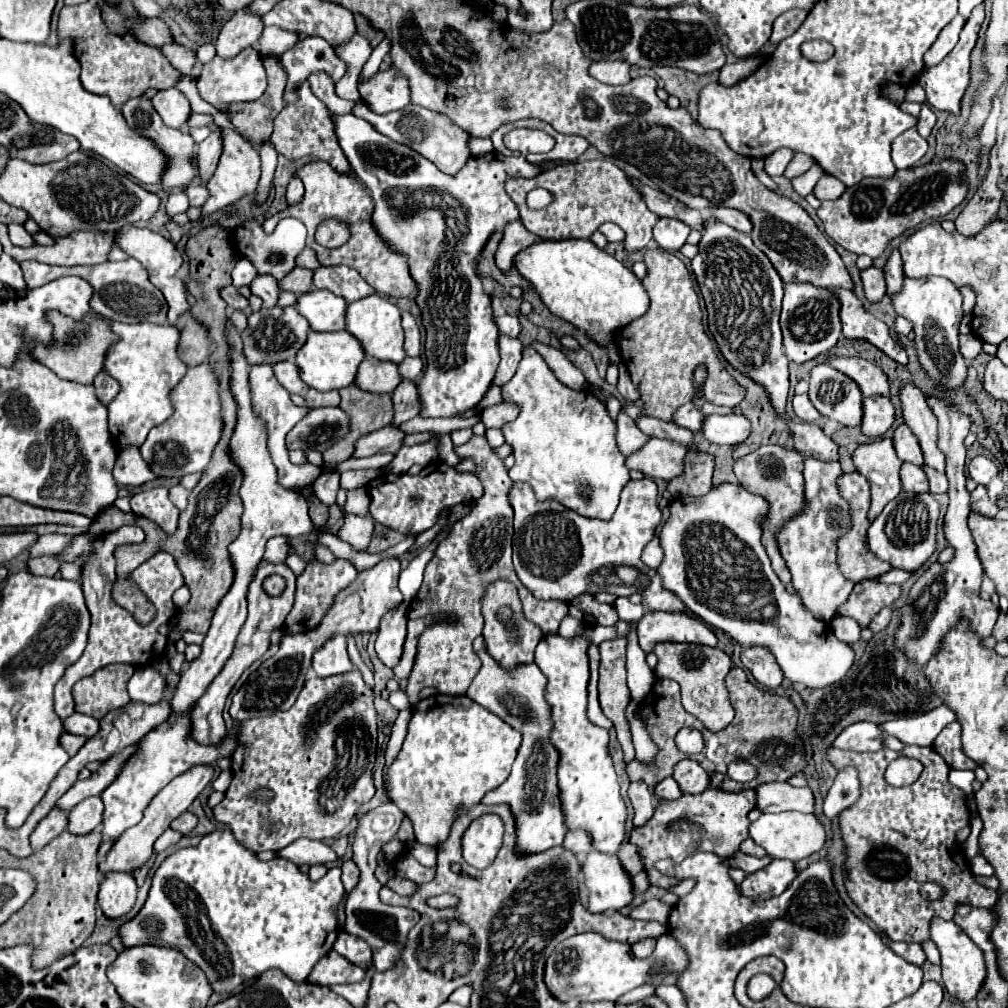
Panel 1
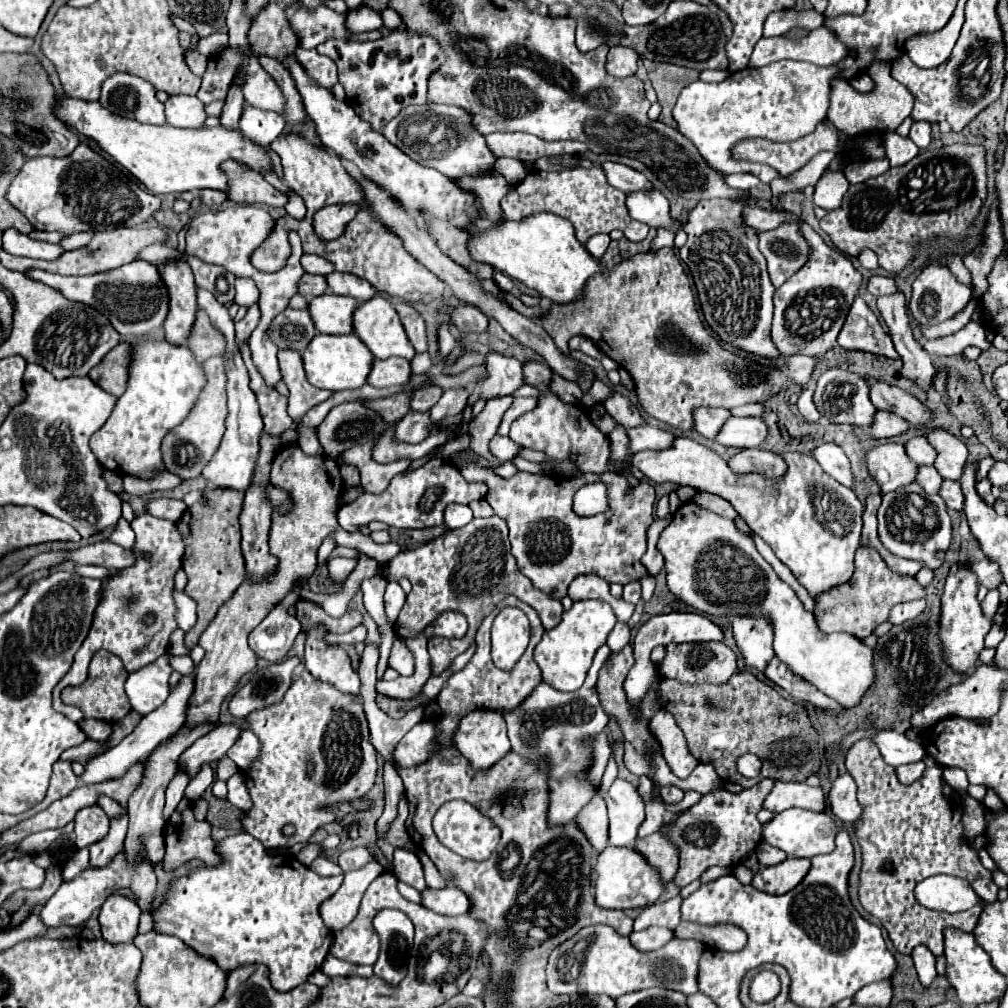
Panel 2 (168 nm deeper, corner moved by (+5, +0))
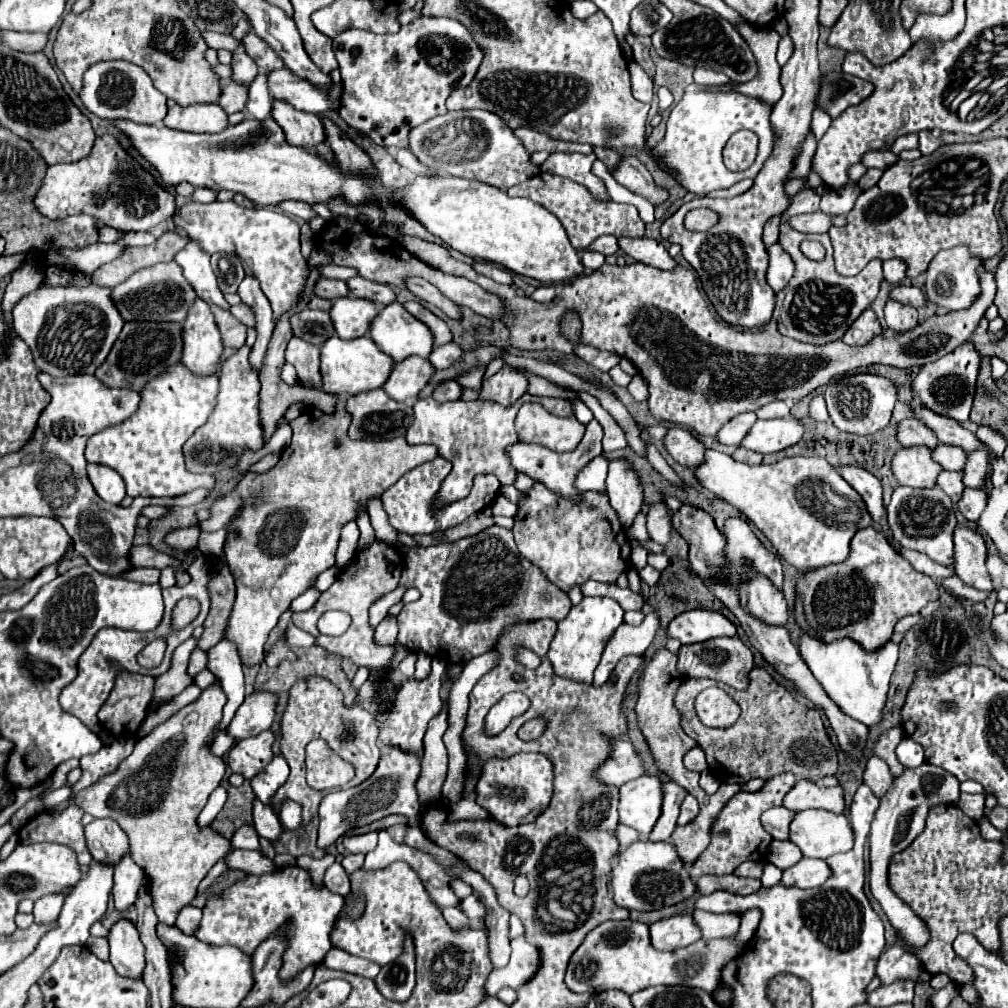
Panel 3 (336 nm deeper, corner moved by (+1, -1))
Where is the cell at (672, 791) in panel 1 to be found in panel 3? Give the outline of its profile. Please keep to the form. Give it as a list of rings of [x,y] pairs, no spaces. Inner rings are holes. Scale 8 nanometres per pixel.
[[[690,794],[690,796],[686,796],[686,800],[682,802],[682,808],[680,808],[680,816],[678,816],[678,824],[680,826],[686,826],[686,824],[690,824],[696,816],[698,816],[698,812],[700,812],[700,806],[698,806],[698,800]]]

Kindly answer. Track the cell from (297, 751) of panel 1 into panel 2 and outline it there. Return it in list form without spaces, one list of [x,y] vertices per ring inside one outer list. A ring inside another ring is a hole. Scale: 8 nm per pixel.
[[[302,671],[296,677],[282,703],[250,713],[246,717],[246,725],[254,731],[254,735],[260,735],[262,747],[260,755],[250,763],[248,769],[242,771],[246,777],[248,793],[252,797],[252,809],[242,813],[240,823],[244,831],[260,839],[266,849],[288,849],[294,843],[308,841],[316,829],[336,821],[336,815],[332,811],[334,803],[350,803],[354,799],[360,799],[374,785],[378,763],[376,751],[370,743],[362,701],[356,695],[338,691],[330,683],[314,679],[308,671]],[[286,825],[294,825],[292,835],[284,835]]]

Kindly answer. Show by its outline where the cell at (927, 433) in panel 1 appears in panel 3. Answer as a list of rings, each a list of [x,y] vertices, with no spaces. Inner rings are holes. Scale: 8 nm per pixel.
[[[974,450],[968,456],[964,468],[964,484],[968,488],[986,488],[986,478],[990,476],[990,462],[984,450]]]

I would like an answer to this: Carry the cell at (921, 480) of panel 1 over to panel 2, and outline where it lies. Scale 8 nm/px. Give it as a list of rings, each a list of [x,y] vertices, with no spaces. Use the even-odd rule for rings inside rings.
[[[918,467],[916,481],[918,481],[918,485],[920,485],[926,493],[934,495],[934,493],[938,491],[940,483],[942,483],[942,477],[938,475],[938,471],[936,471],[934,467]]]

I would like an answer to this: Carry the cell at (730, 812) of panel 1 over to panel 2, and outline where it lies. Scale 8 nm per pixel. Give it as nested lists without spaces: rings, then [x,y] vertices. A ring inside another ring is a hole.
[[[762,779],[758,785],[740,793],[730,793],[726,789],[716,789],[716,793],[710,791],[702,795],[696,805],[686,809],[674,823],[664,823],[660,827],[660,833],[664,833],[674,843],[680,855],[680,865],[674,875],[676,887],[684,887],[690,881],[698,879],[700,873],[712,865],[734,867],[748,851],[756,849],[762,829],[756,813],[762,809],[762,801],[770,793],[772,785],[772,779]]]

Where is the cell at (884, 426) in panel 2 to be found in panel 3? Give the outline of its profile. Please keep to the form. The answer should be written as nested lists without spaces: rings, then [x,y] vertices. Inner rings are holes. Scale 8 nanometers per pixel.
[[[906,418],[898,426],[898,442],[906,448],[910,446],[926,446],[934,450],[938,446],[938,438],[934,438],[934,432],[920,422],[918,418]]]

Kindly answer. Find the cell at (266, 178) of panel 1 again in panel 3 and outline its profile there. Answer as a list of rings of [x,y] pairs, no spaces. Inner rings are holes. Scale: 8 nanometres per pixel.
[[[260,72],[254,78],[254,84],[250,84],[250,98],[246,104],[246,116],[248,118],[256,118],[256,120],[264,120],[272,110],[272,96],[268,94],[266,88],[266,72]]]

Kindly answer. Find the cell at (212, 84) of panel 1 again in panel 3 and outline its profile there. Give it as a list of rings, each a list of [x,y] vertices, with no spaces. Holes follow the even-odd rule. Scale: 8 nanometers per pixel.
[[[280,68],[268,76],[270,96],[276,100],[290,102],[298,110],[306,112],[326,112],[334,110],[334,100],[340,100],[342,86],[330,82],[330,88],[314,88],[308,80],[302,80],[290,72],[290,68]]]

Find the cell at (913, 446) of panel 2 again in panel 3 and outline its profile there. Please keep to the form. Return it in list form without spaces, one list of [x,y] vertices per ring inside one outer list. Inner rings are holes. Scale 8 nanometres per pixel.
[[[940,444],[936,450],[932,450],[932,458],[944,466],[944,470],[962,470],[966,466],[968,452],[958,446],[946,446]]]

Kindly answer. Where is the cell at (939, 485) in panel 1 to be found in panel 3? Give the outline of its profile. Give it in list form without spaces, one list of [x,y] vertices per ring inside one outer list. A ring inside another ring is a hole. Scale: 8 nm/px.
[[[966,488],[966,490],[964,490],[964,496],[960,498],[960,502],[958,502],[956,506],[958,506],[958,510],[964,514],[966,520],[978,522],[982,510],[986,508],[986,492],[984,492],[984,490]]]

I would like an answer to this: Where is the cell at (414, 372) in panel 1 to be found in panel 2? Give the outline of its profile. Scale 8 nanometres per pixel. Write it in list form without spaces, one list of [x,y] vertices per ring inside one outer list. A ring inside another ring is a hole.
[[[428,353],[414,355],[414,359],[410,361],[412,373],[426,373],[430,367],[432,367],[432,361],[430,361],[430,355],[428,355]]]

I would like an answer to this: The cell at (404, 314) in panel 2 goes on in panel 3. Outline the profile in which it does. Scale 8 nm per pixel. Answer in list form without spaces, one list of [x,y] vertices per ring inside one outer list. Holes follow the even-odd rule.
[[[406,302],[404,308],[416,316],[418,320],[422,320],[432,332],[434,332],[434,338],[436,338],[436,346],[442,346],[442,344],[448,344],[452,340],[452,332],[448,328],[448,324],[444,320],[440,320],[438,316],[434,316],[428,308],[424,308],[422,304],[418,302]]]

